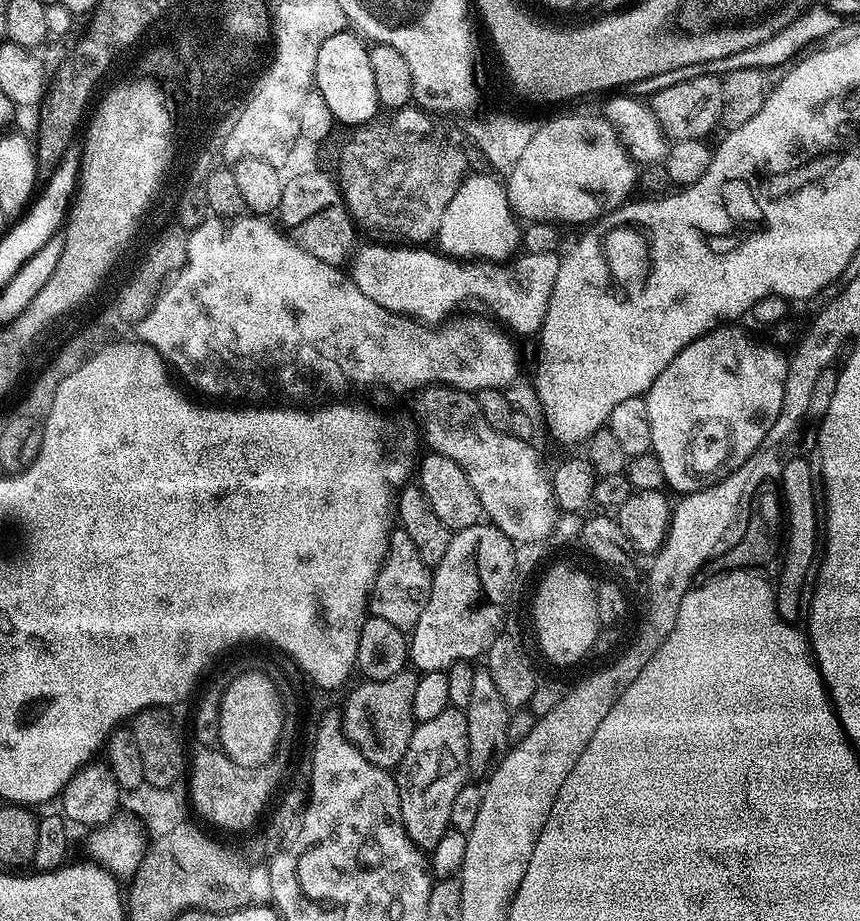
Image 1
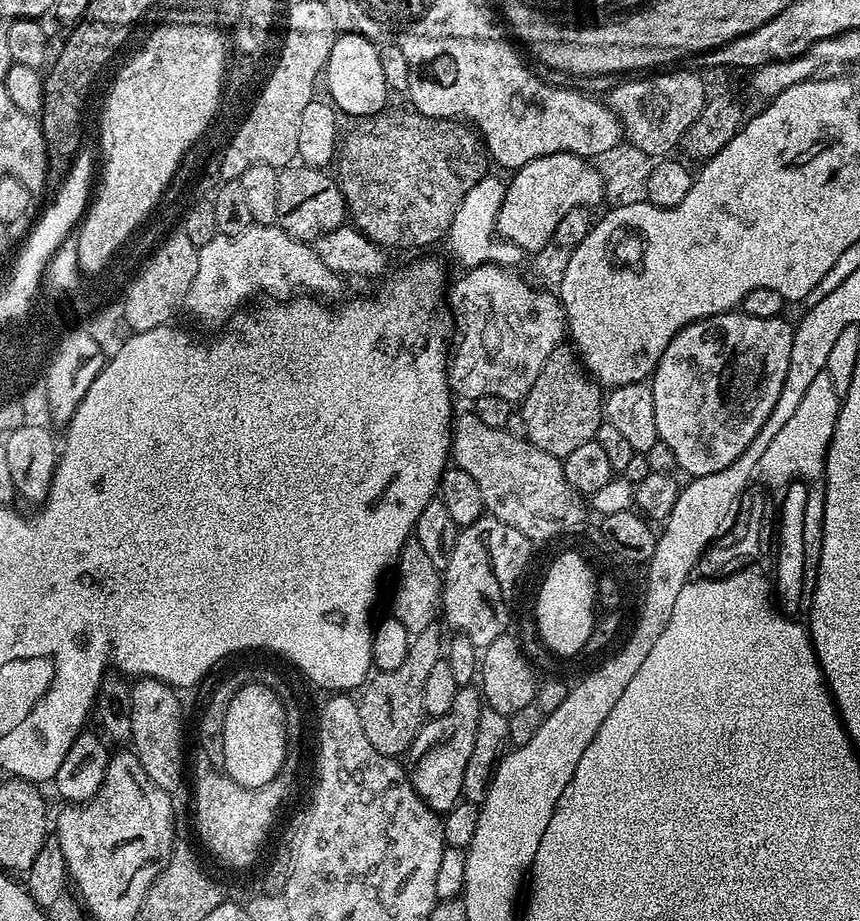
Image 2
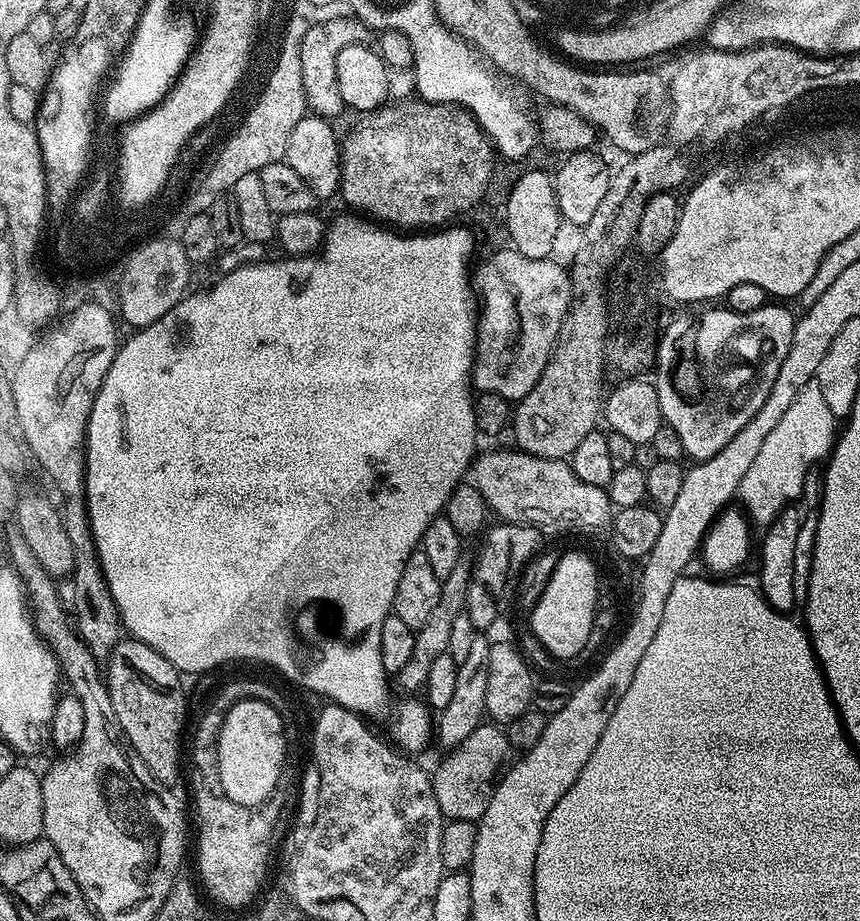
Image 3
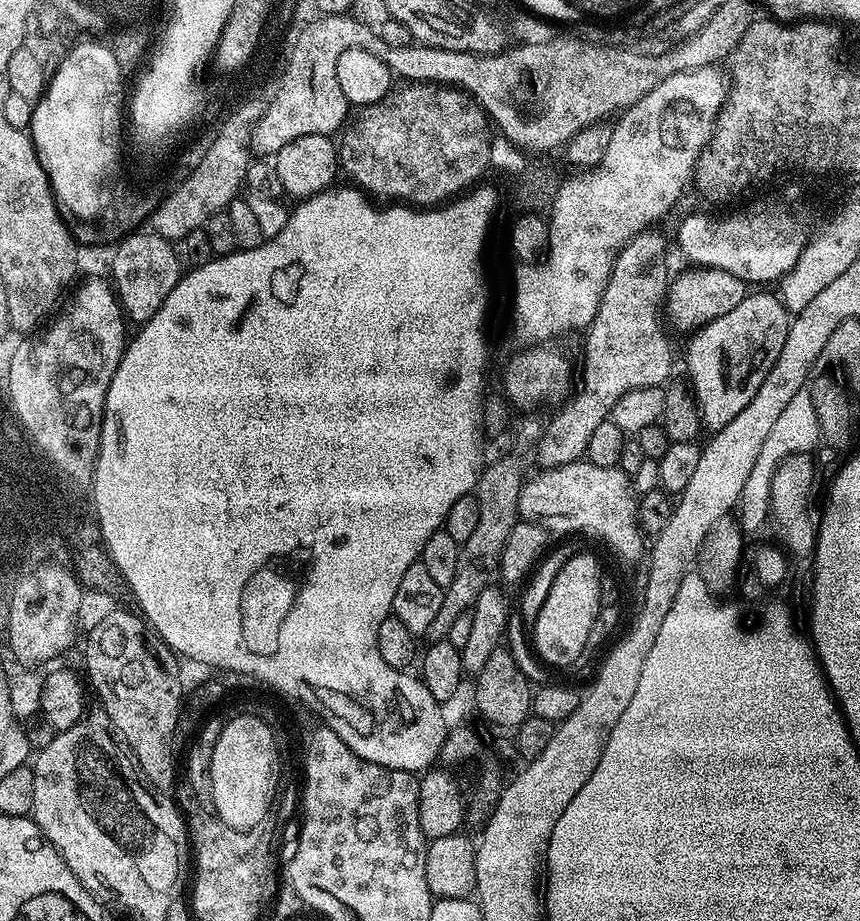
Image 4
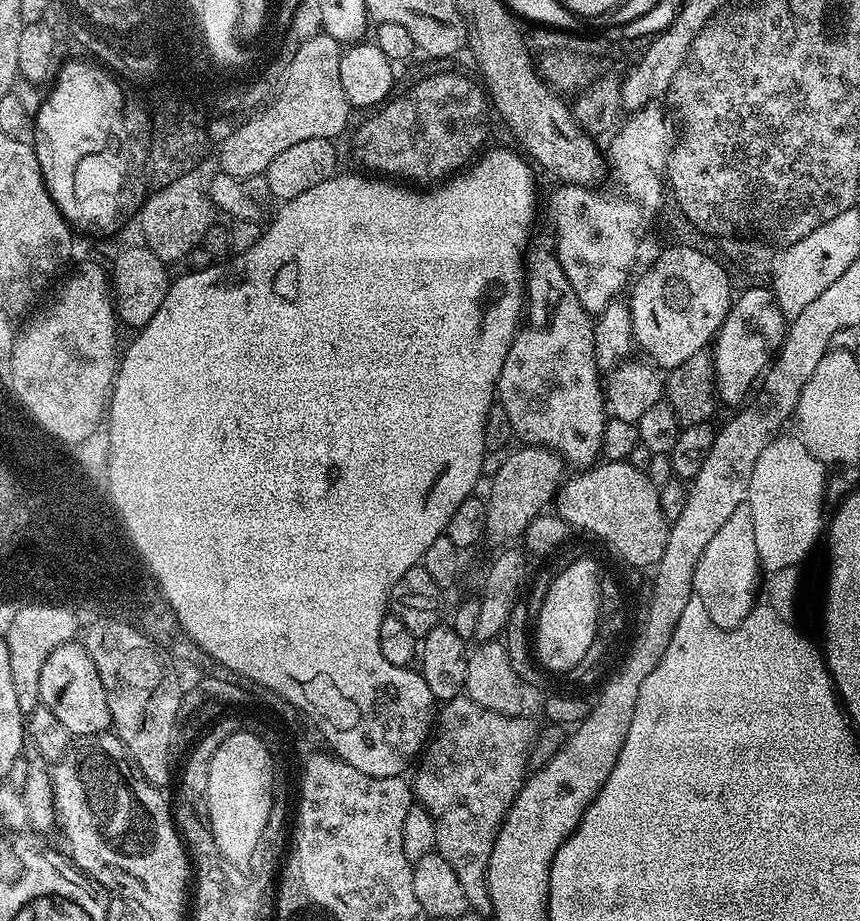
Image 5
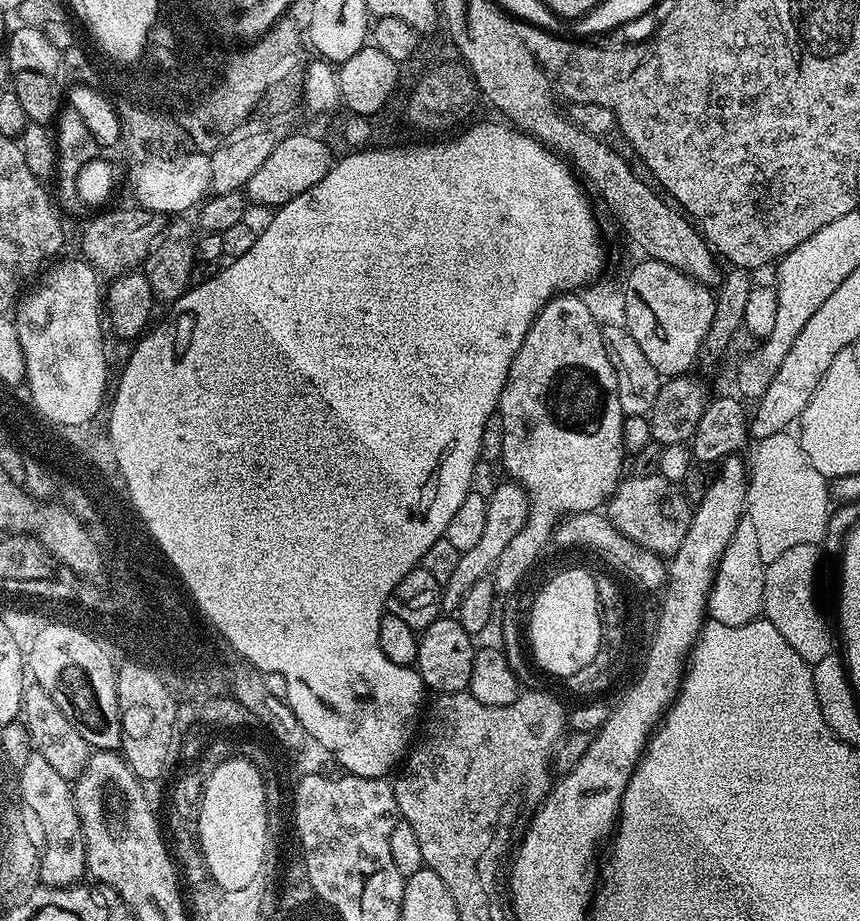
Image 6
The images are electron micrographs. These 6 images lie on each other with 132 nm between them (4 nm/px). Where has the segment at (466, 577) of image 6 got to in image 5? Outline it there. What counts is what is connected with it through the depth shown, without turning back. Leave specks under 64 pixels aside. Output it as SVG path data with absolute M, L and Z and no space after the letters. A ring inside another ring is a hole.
M520 446L520 449L509 451L502 470L490 479L488 496L486 495L486 536L490 541L504 546L515 538L523 537L526 526L534 522L536 516L545 511L548 503L557 499L565 479L566 461L551 448L539 446Z

